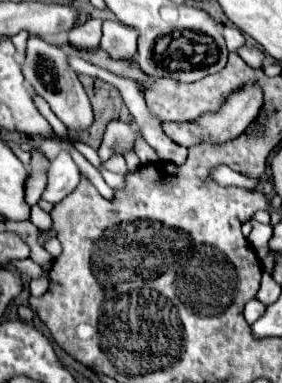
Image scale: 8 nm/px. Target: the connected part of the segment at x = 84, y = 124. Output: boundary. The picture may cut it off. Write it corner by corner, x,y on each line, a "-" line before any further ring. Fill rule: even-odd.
29,36
27,56
25,56
25,62
23,62
23,74
25,74
25,80
37,90
37,94
41,94
47,100
51,110
57,114
57,118
69,130
83,132
83,130
91,128
93,108
89,104
89,98
87,98
83,86
81,86
81,82
77,80
77,74
69,68
67,52
63,48
51,46
37,36

